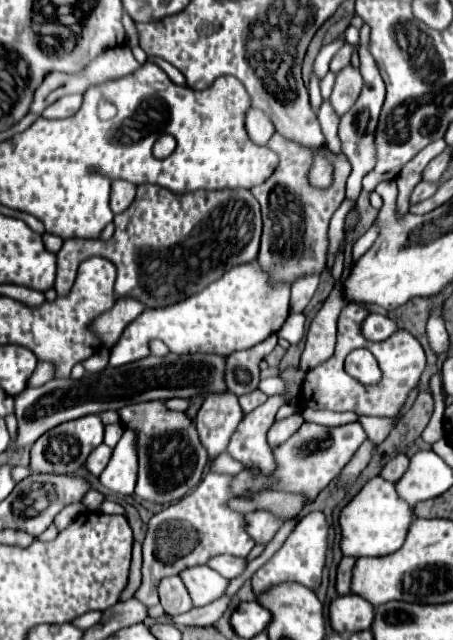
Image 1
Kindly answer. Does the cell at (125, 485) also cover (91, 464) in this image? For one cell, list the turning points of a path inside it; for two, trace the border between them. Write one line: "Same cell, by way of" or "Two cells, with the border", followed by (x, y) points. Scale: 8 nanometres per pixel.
Two cells, with the border (99, 477), (102, 474), (102, 471), (104, 471), (104, 469), (106, 468), (106, 465), (108, 465), (108, 463), (110, 462), (113, 450)

